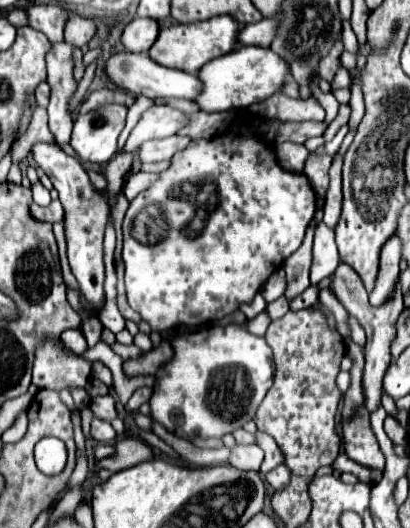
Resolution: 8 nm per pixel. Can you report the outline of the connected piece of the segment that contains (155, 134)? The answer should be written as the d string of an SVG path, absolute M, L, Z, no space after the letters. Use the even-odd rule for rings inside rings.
M155 105L155 107L147 109L141 115L139 123L131 131L127 143L125 143L125 147L121 151L123 153L131 153L133 149L137 149L147 139L171 137L179 129L183 129L187 123L189 123L189 117L183 111L173 109L169 105Z

